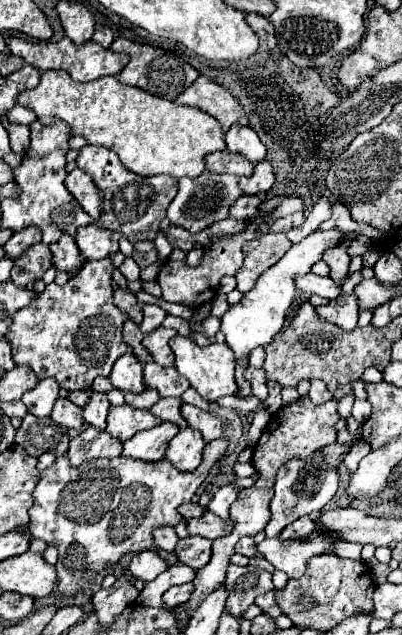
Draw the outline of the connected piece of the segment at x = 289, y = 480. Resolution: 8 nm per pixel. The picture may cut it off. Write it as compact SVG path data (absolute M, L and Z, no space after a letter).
M313 453L313 457L299 461L293 459L289 461L285 467L281 467L277 481L275 481L275 497L271 501L271 521L265 527L265 535L271 537L279 537L283 527L287 527L289 523L293 523L295 519L299 519L301 515L311 515L321 511L321 507L325 503L331 501L331 497L335 495L339 485L339 471L337 467L329 467L321 453Z

